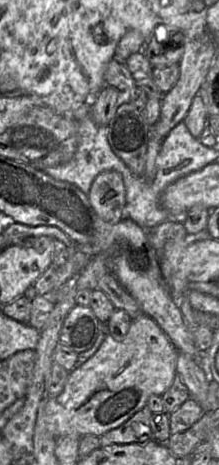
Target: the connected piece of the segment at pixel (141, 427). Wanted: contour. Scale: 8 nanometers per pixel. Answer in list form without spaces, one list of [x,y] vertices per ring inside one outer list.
[[[145,405],[121,426],[100,436],[101,447],[112,444],[144,443],[152,440],[151,419],[153,412]]]

